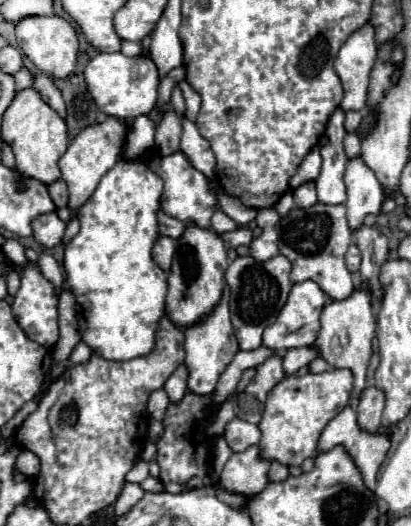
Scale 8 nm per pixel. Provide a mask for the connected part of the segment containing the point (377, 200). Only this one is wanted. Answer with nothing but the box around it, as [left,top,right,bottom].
[344,156,382,230]

